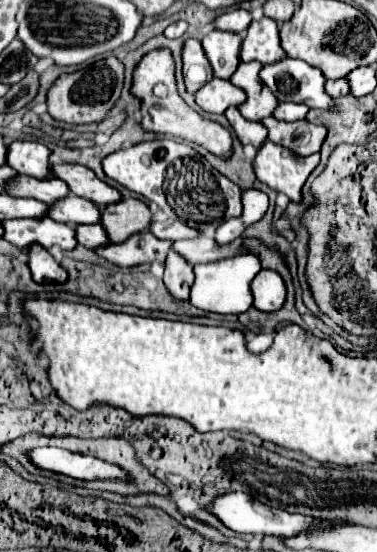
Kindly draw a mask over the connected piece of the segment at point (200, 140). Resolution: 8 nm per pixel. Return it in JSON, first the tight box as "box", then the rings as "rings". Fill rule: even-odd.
{"box":[132,48,232,158],"rings":[[[168,48],[152,50],[140,60],[140,64],[134,70],[132,94],[142,100],[142,128],[144,130],[162,135],[176,134],[178,138],[196,142],[222,158],[230,156],[230,148],[232,148],[230,132],[218,122],[202,118],[180,97],[176,78],[174,78],[174,58]]]}

